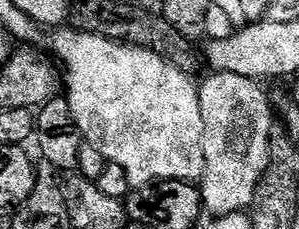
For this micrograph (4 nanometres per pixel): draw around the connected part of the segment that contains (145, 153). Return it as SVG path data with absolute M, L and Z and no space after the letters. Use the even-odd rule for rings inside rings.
M59 26L52 32L55 33L51 36L49 52L58 61L65 73L65 98L69 102L69 110L73 110L73 118L75 125L79 128L80 137L86 143L97 146L97 150L101 150L101 154L105 157L107 163L121 166L121 170L125 170L129 182L135 188L146 188L159 183L160 180L202 181L203 171L205 170L205 122L199 105L199 89L196 81L191 81L194 79L188 73L182 72L181 69L170 64L165 58L161 58L144 48L135 48L132 44L120 44L117 40L107 40L104 36L95 36L91 32L81 32L71 26Z

